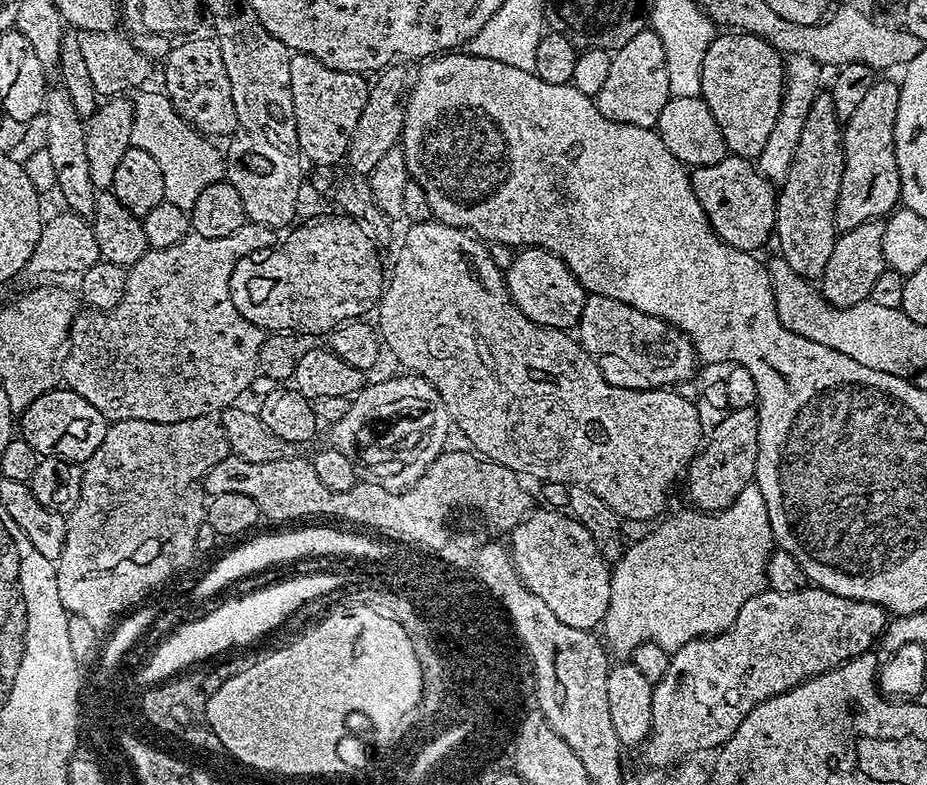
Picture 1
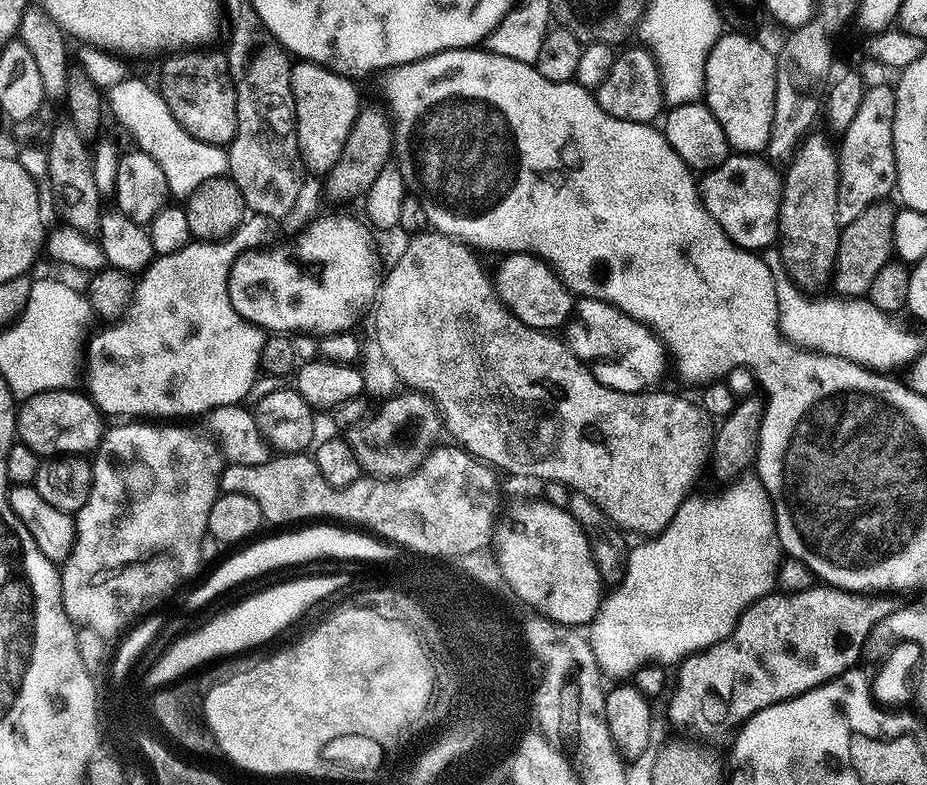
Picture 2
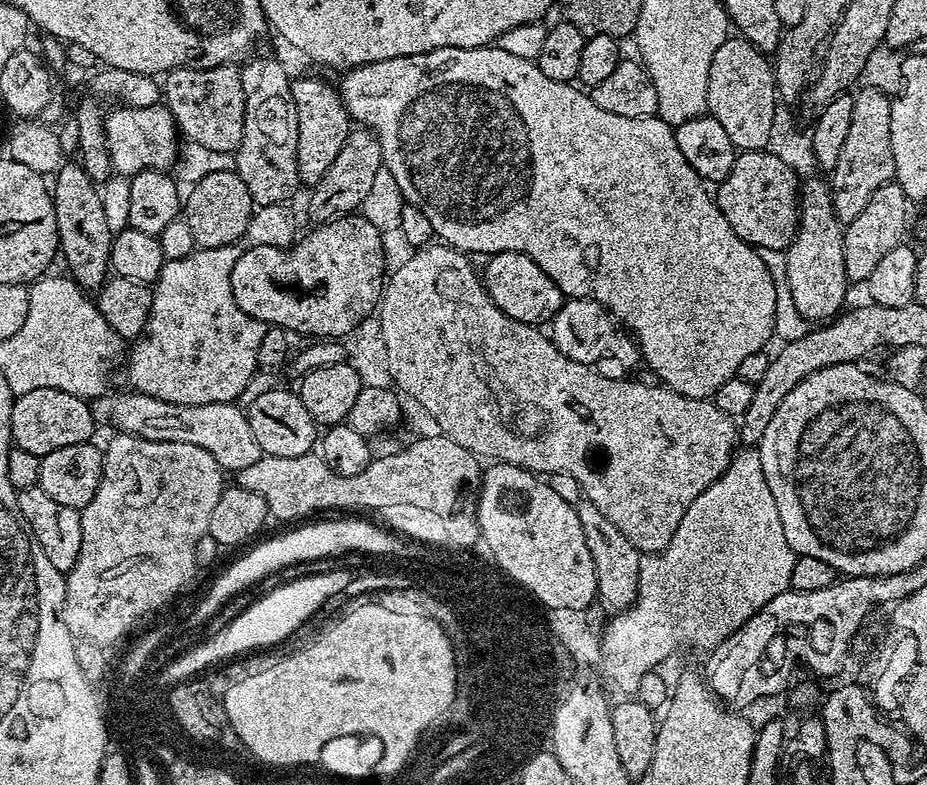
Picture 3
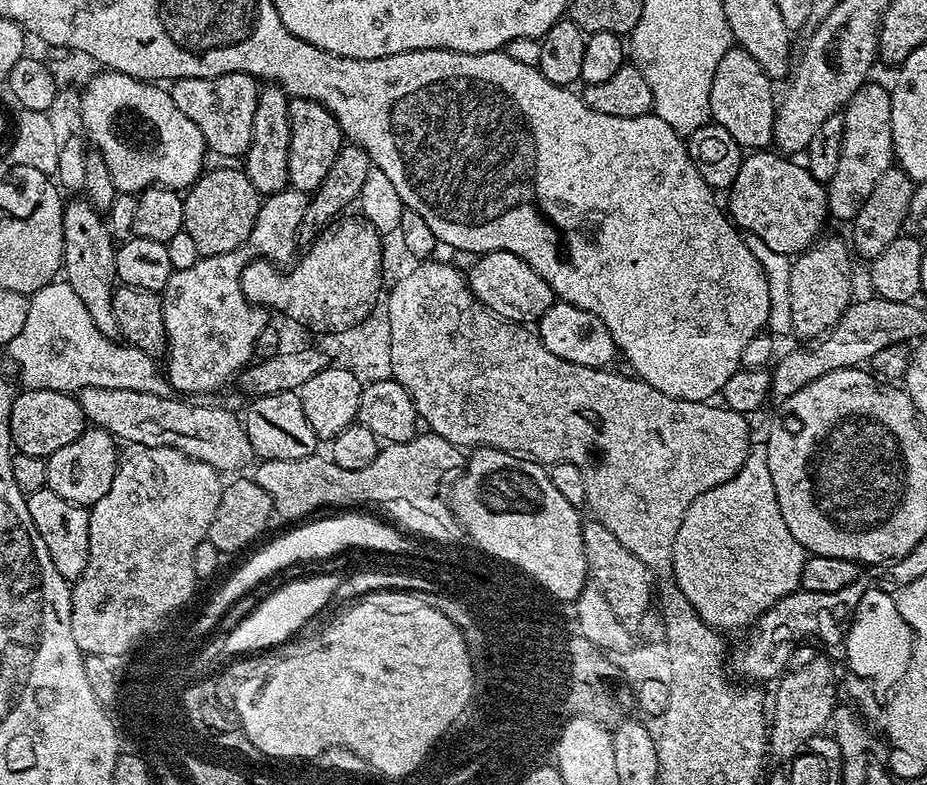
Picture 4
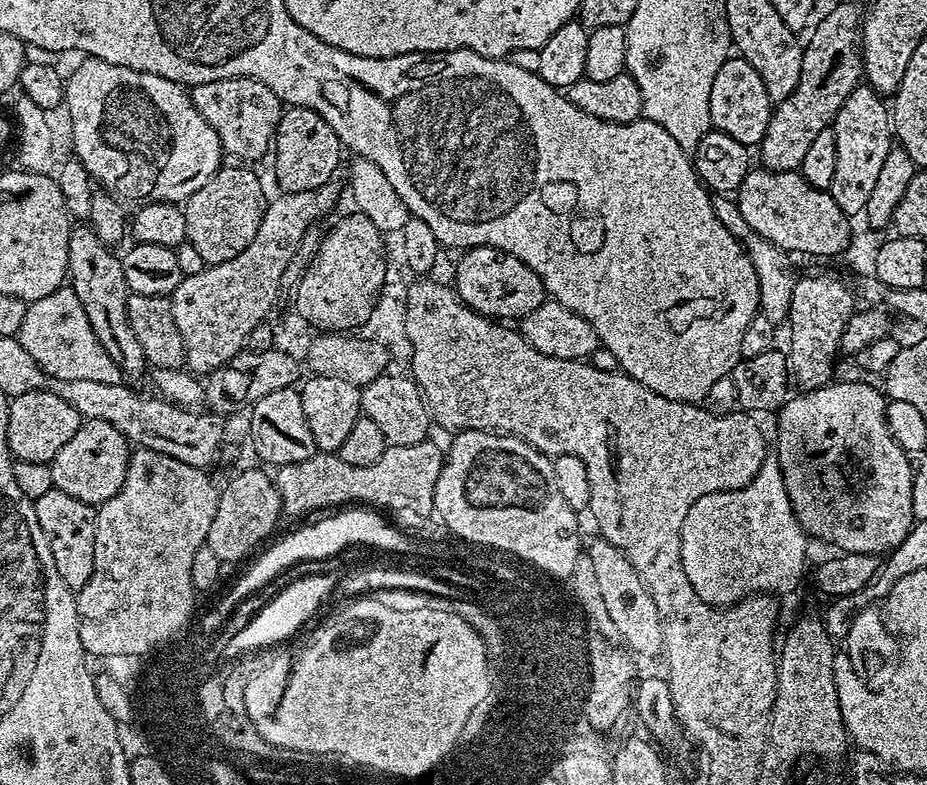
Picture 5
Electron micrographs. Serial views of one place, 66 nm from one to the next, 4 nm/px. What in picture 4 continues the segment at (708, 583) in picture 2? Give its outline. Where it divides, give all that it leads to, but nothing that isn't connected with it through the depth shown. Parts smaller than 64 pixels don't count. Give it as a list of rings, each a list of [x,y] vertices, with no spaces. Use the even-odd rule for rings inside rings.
[[[753,443],[749,447],[748,457],[742,466],[742,470],[738,470],[738,474],[734,474],[734,478],[722,482],[722,486],[714,486],[714,490],[706,490],[706,494],[694,498],[694,502],[686,510],[686,514],[682,518],[682,526],[678,530],[678,538],[674,542],[671,575],[674,577],[676,585],[682,590],[682,594],[690,602],[690,606],[712,628],[725,630],[724,628],[745,627],[744,629],[747,629],[749,625],[759,620],[763,612],[770,610],[770,606],[774,606],[782,597],[788,596],[791,592],[795,592],[800,588],[802,566],[804,565],[805,559],[806,553],[804,547],[800,545],[798,538],[794,538],[794,534],[790,534],[790,530],[786,527],[786,522],[782,519],[782,509],[778,507],[778,494],[774,494],[774,478],[770,478],[768,449],[763,443]]]

